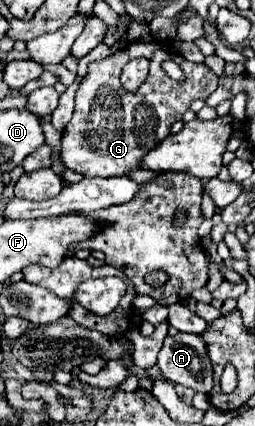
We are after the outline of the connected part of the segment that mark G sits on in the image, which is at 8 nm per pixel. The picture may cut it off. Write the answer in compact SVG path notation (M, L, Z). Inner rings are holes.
M129 43L129 47L115 51L111 57L103 61L95 61L89 65L89 73L79 85L75 95L75 111L73 119L67 123L61 139L61 161L65 167L81 173L83 177L123 177L129 175L131 169L141 167L141 159L171 133L171 125L181 119L181 115L189 109L193 99L207 99L217 89L219 77L205 65L197 65L187 61L183 55L173 51L167 43ZM135 57L149 57L149 77L139 89L139 93L129 95L121 89L119 73L123 65ZM173 59L181 65L185 79L171 79L161 63Z

